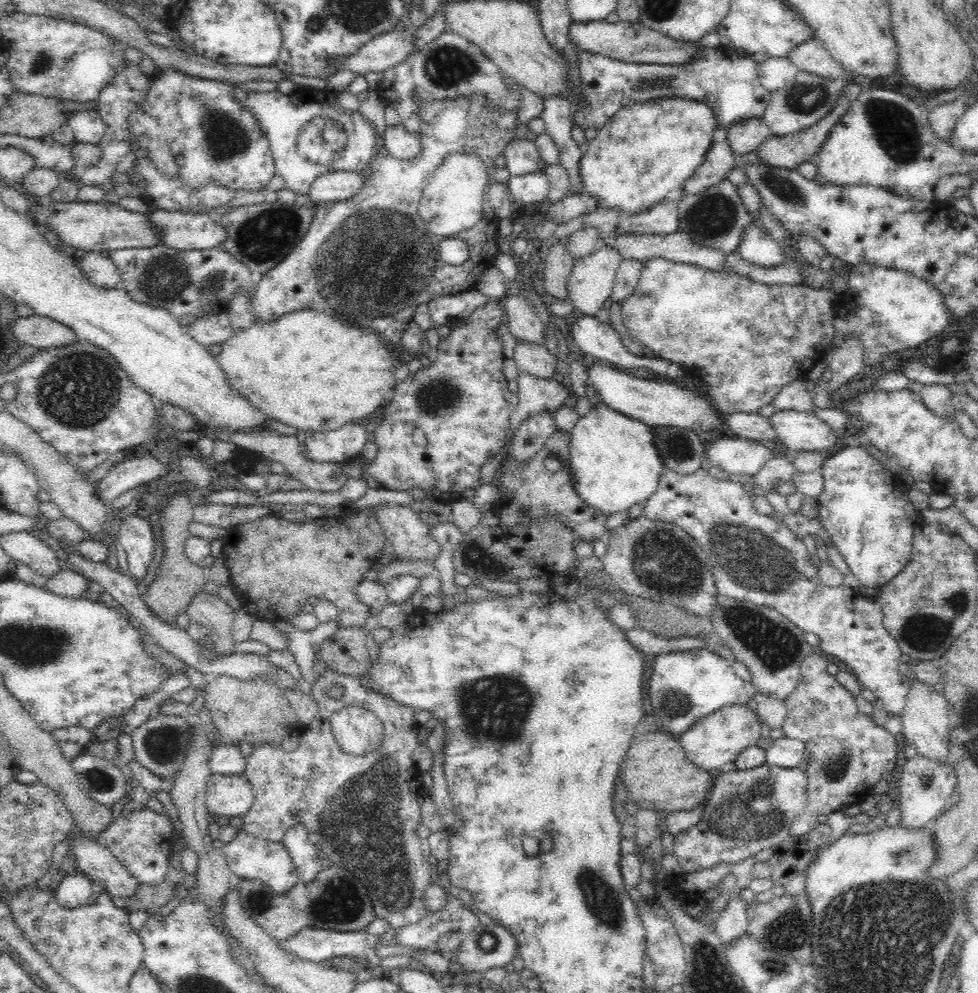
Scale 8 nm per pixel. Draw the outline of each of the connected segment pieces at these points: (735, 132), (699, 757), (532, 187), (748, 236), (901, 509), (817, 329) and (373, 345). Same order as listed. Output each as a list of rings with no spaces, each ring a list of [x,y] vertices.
[[[746,118],[742,122],[730,125],[727,128],[727,141],[736,156],[748,154],[772,136],[769,126],[761,118]]]
[[[746,703],[730,704],[700,718],[686,733],[680,736],[680,745],[688,760],[704,770],[716,770],[732,763],[748,746],[756,745],[761,738],[761,721]]]
[[[535,171],[522,176],[511,176],[506,184],[514,201],[523,207],[544,203],[550,193],[550,181],[542,171]]]
[[[755,222],[744,228],[745,234],[737,252],[744,260],[763,267],[776,267],[786,261],[781,244],[771,238],[760,223]]]
[[[864,446],[842,448],[834,456],[827,457],[819,470],[824,477],[824,492],[817,496],[820,503],[817,519],[830,533],[832,544],[843,555],[859,584],[880,588],[891,581],[909,561],[915,530],[922,523],[919,511],[908,500],[908,487],[902,492],[904,482],[901,478],[870,456]]]
[[[654,258],[643,261],[641,275],[634,289],[634,292],[620,302],[622,319],[624,325],[636,340],[644,344],[645,348],[657,358],[664,358],[670,362],[678,362],[691,370],[701,378],[705,384],[707,391],[705,394],[710,397],[712,403],[721,414],[732,414],[736,412],[758,413],[762,406],[770,404],[774,397],[782,390],[783,386],[790,384],[792,381],[803,379],[808,371],[815,365],[826,358],[826,347],[833,342],[835,337],[834,318],[836,294],[833,289],[812,288],[802,284],[773,284],[767,285],[756,282],[751,278],[742,276],[734,271],[712,271],[693,264],[685,262],[674,262],[664,258]]]
[[[298,310],[269,324],[256,321],[246,331],[232,332],[232,336],[221,346],[222,351],[216,356],[216,361],[226,373],[232,389],[240,391],[268,418],[280,420],[299,430],[324,432],[358,422],[379,406],[384,406],[396,386],[394,369],[397,362],[390,357],[390,346],[386,348],[370,330],[338,322],[316,310]]]

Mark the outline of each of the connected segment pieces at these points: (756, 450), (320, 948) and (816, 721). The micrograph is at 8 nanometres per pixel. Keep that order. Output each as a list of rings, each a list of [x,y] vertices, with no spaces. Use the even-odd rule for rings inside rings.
[[[730,436],[712,442],[706,449],[706,458],[712,466],[720,467],[729,474],[754,477],[773,458],[773,452],[765,443]]]
[[[306,927],[290,940],[278,942],[278,946],[310,962],[324,963],[335,957],[364,957],[371,968],[380,965],[376,948],[380,936],[364,931],[339,932]]]
[[[816,649],[813,654],[810,654],[807,658],[804,658],[804,661],[801,665],[801,678],[798,682],[796,689],[784,700],[786,707],[788,708],[787,718],[782,727],[785,737],[794,738],[795,740],[801,741],[805,744],[805,753],[803,754],[803,760],[808,763],[805,770],[807,776],[807,804],[804,812],[796,817],[796,820],[792,823],[790,829],[790,835],[800,836],[808,835],[812,828],[816,828],[819,825],[818,816],[821,814],[830,814],[836,810],[841,810],[847,808],[851,805],[862,803],[868,796],[872,795],[872,788],[877,783],[880,782],[882,774],[884,772],[892,773],[894,768],[896,768],[896,762],[898,760],[898,746],[896,745],[895,736],[891,733],[888,733],[888,730],[885,730],[884,726],[878,726],[874,722],[872,716],[867,716],[858,711],[857,704],[855,702],[855,697],[852,696],[842,684],[839,684],[834,675],[829,674],[827,670],[827,665],[830,663],[830,658],[825,655],[820,654]]]

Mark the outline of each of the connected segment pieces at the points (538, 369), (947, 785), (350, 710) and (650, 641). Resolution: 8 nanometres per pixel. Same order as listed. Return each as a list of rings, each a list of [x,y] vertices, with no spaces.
[[[518,340],[516,346],[514,346],[513,359],[517,364],[518,370],[522,372],[546,379],[557,377],[557,358],[550,354],[545,346]]]
[[[915,755],[903,764],[898,778],[900,787],[900,822],[902,827],[921,829],[930,826],[945,809],[949,799],[957,791],[958,777],[950,763],[939,763],[924,756]]]
[[[343,706],[330,717],[330,723],[336,743],[348,754],[367,753],[384,740],[382,723],[364,707]]]
[[[638,627],[624,631],[625,636],[640,651],[640,654],[664,654],[684,650],[696,650],[703,646],[703,640],[693,636],[680,636],[680,638],[664,638]]]

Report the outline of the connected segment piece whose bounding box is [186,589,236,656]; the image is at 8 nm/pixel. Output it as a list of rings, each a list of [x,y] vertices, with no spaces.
[[[199,590],[190,601],[186,610],[192,622],[207,627],[209,641],[214,643],[212,652],[226,656],[233,653],[236,645],[231,634],[235,612],[228,601],[219,595],[212,595]]]

